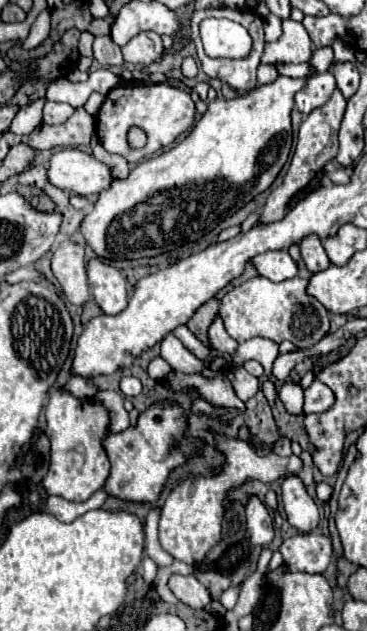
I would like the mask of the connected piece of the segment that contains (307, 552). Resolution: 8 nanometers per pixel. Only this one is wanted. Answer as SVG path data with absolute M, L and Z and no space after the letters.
M319 533L295 535L291 539L285 539L279 551L287 569L301 573L323 573L333 555L331 539Z

